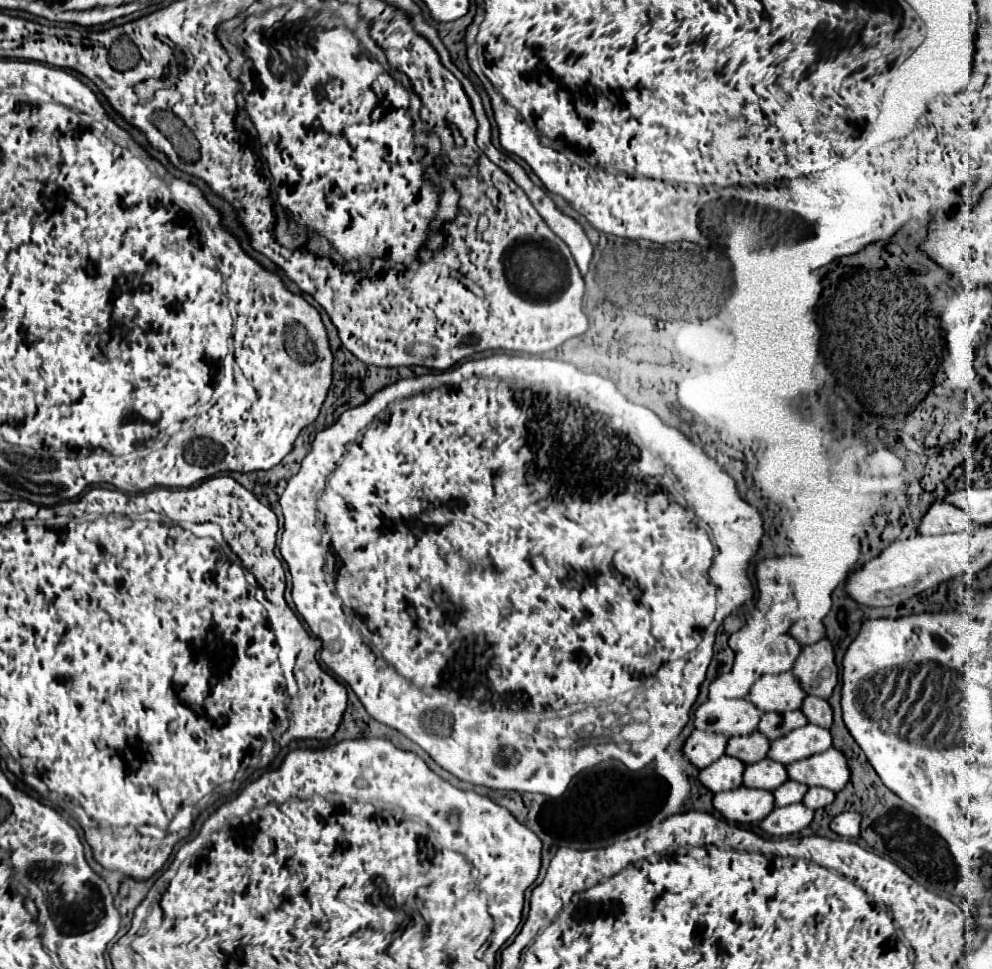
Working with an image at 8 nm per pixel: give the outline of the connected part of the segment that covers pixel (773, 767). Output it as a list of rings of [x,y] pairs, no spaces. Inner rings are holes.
[[[763,759],[755,765],[747,765],[743,771],[743,785],[751,789],[773,791],[779,785],[783,785],[785,781],[787,781],[785,767],[771,759]]]

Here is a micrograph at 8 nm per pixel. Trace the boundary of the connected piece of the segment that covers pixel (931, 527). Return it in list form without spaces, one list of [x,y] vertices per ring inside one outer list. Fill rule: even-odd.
[[[939,503],[927,509],[923,519],[917,525],[917,535],[941,535],[941,533],[959,533],[969,529],[969,517],[961,509]]]

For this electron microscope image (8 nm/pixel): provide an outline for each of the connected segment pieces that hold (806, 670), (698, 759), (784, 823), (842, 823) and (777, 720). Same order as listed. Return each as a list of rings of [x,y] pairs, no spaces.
[[[829,641],[803,647],[799,659],[795,659],[793,675],[807,695],[829,699],[837,685],[837,665]]]
[[[693,731],[683,743],[681,751],[691,765],[695,765],[697,769],[705,769],[725,753],[725,745],[727,745],[725,737],[715,737],[715,733]]]
[[[803,803],[777,807],[759,823],[759,829],[771,837],[785,837],[795,835],[805,829],[813,819],[813,811],[807,809]]]
[[[845,811],[831,821],[831,831],[837,833],[839,837],[859,837],[859,823],[861,817],[855,811]]]
[[[787,711],[787,713],[763,713],[761,721],[757,725],[757,731],[765,735],[769,741],[775,741],[789,731],[803,727],[807,719],[803,717],[801,711]]]

